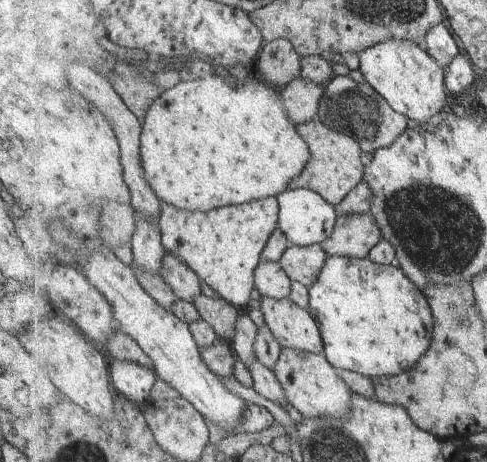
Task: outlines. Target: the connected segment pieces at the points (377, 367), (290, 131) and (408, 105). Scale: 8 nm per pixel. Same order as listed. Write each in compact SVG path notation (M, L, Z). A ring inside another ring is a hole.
M331 255L309 290L309 311L318 321L322 332L324 354L336 369L349 369L372 380L382 376L401 375L411 370L431 346L435 326L432 306L425 291L407 277L398 264L382 265L368 256L356 259Z
M221 70L211 77L203 77L192 81L181 80L174 87L167 89L157 100L151 105L144 117L142 124L141 152L144 162L146 177L151 188L157 193L161 204L169 203L175 205L178 209L184 211L205 211L228 207L231 205L240 205L251 201L266 199L269 197L277 197L283 191L286 191L290 182L299 176L306 164L310 162L312 154L307 141L300 135L298 127L290 119L287 112L287 105L281 96L281 90L269 86L267 82L254 76L246 76L245 82L234 82Z
M387 39L357 55L359 70L365 80L384 96L397 112L419 122L421 126L425 126L427 118L431 118L436 112L442 114L442 108L447 102L444 68L428 51L423 50L417 41Z

